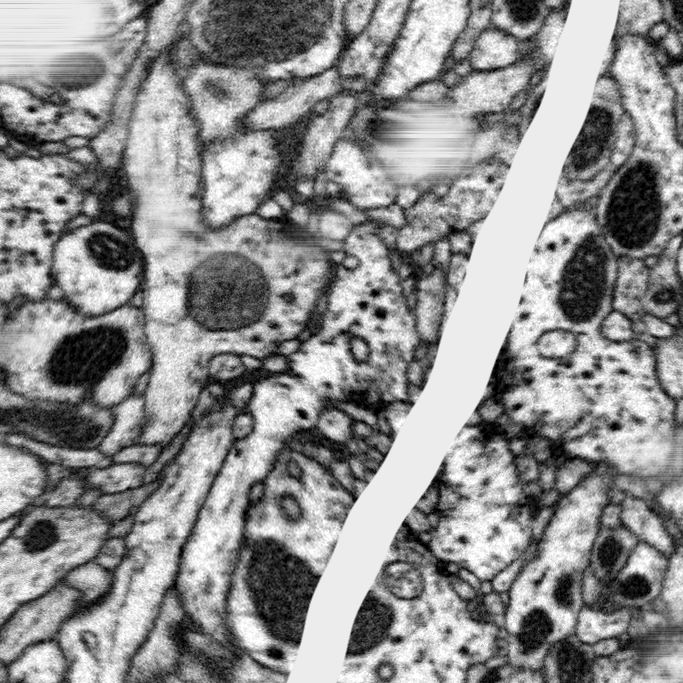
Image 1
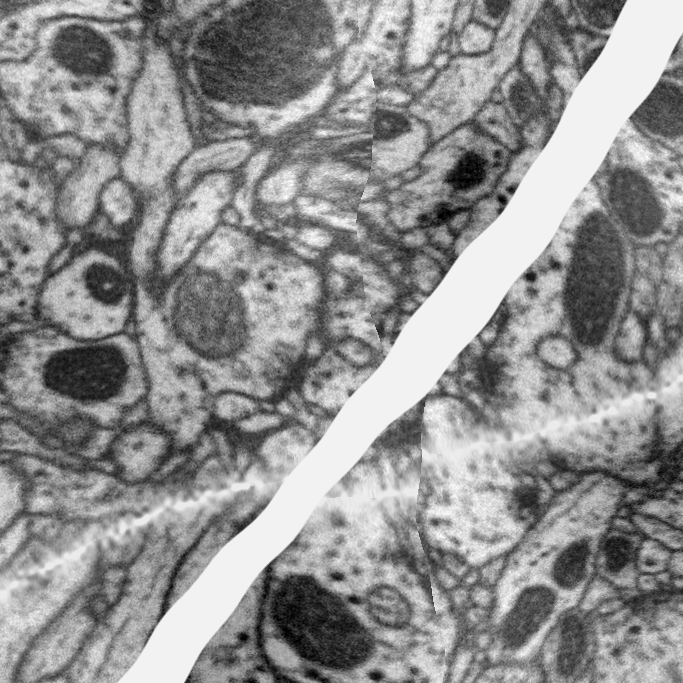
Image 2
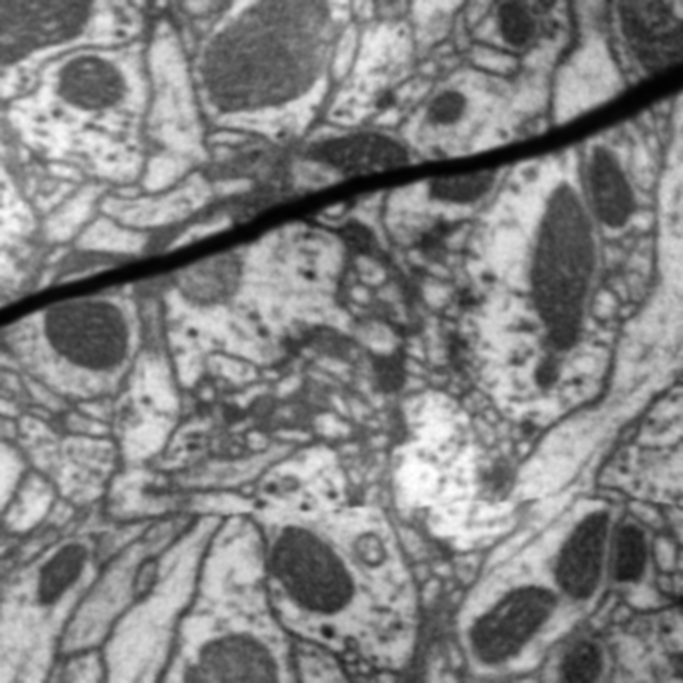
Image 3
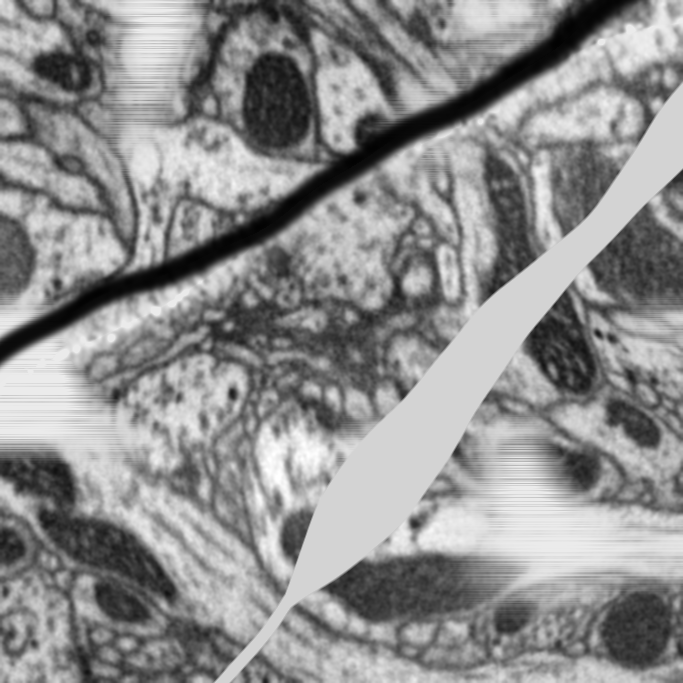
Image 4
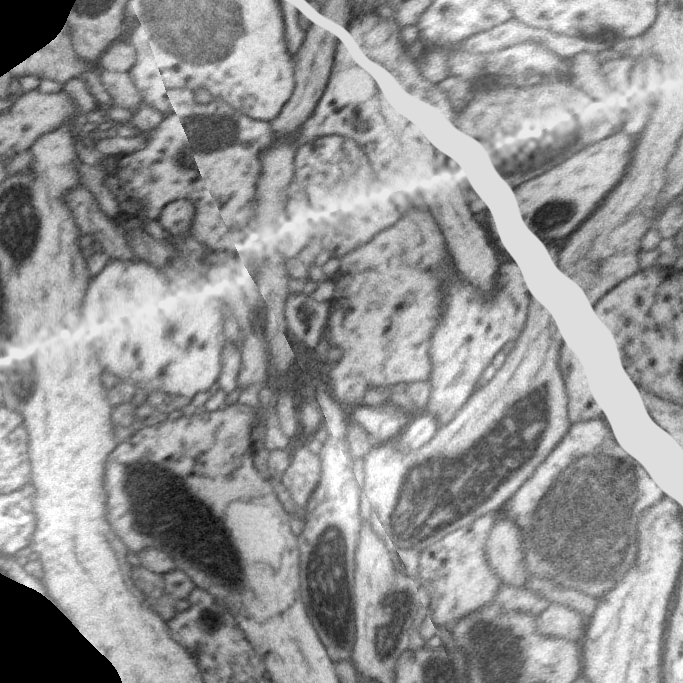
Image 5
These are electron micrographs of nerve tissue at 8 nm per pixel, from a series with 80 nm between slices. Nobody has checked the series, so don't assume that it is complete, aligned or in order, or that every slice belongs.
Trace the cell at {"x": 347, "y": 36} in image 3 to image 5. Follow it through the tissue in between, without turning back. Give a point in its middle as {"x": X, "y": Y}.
{"x": 501, "y": 548}

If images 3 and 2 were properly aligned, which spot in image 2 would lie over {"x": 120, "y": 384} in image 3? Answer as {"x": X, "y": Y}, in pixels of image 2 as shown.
{"x": 114, "y": 420}

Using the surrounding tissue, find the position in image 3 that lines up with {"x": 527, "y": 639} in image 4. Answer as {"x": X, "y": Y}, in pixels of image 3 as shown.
{"x": 640, "y": 192}

